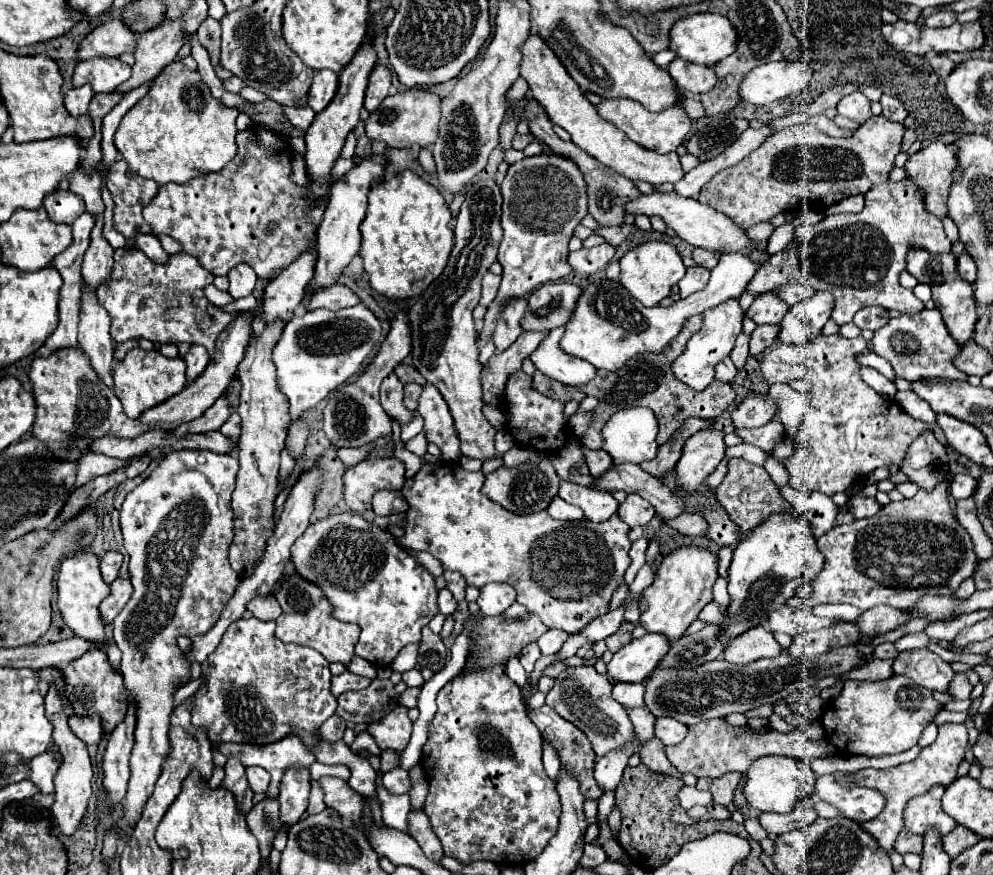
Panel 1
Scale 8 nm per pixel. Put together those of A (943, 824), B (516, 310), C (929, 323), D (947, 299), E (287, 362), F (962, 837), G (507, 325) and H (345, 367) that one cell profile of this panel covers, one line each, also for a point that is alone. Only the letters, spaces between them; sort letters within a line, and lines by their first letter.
A
B G
C
D
E H
F

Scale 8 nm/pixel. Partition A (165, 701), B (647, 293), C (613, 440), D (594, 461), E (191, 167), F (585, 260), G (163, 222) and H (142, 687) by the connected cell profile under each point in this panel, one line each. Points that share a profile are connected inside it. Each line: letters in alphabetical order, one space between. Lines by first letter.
A H
B
C
D
E
F
G

